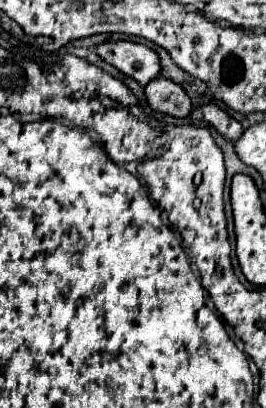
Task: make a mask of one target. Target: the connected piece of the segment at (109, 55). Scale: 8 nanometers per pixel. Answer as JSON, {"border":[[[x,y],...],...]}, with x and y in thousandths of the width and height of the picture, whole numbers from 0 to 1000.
{"border":[[[398,100],[361,115],[361,130],[466,184],[511,194],[534,213],[602,184],[594,135],[549,110],[496,100]]]}

